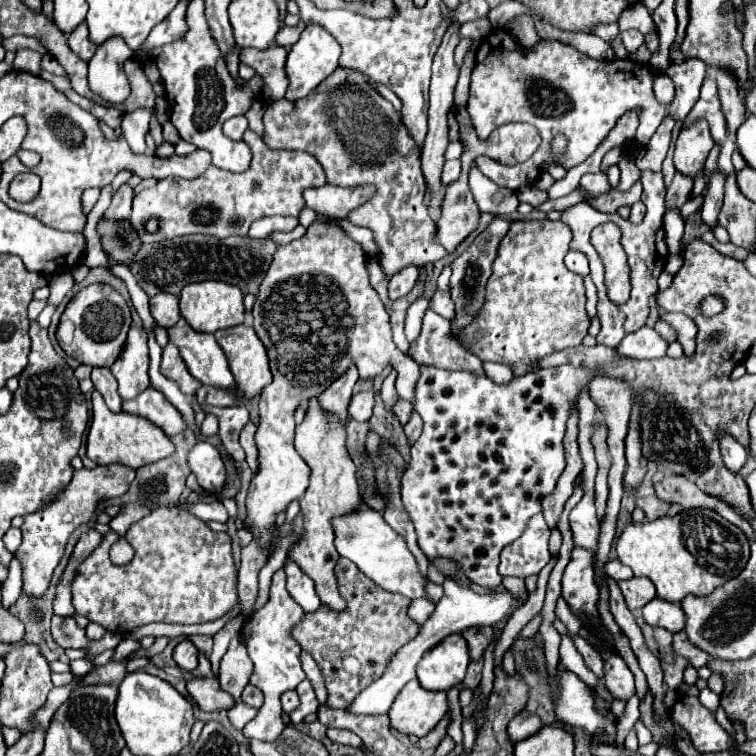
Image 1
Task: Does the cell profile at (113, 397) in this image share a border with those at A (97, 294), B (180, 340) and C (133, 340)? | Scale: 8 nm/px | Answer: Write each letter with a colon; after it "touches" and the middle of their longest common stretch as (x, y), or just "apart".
A: touches (102, 367)
B: apart
C: touches (116, 383)

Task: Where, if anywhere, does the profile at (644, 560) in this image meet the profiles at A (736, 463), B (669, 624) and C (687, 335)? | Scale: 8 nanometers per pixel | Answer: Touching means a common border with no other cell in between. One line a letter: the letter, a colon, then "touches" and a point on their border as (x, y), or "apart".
A: apart
B: touches (668, 601)
C: apart

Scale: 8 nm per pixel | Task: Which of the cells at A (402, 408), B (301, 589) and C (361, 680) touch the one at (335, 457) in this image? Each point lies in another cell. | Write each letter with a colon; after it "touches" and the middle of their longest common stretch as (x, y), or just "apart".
A: apart
B: touches (310, 579)
C: touches (338, 591)

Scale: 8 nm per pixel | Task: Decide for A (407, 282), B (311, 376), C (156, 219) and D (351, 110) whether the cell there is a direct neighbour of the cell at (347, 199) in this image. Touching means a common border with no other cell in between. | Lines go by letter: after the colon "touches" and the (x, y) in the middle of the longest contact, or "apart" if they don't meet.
A: apart
B: touches (329, 215)
C: touches (308, 188)
D: touches (351, 187)

